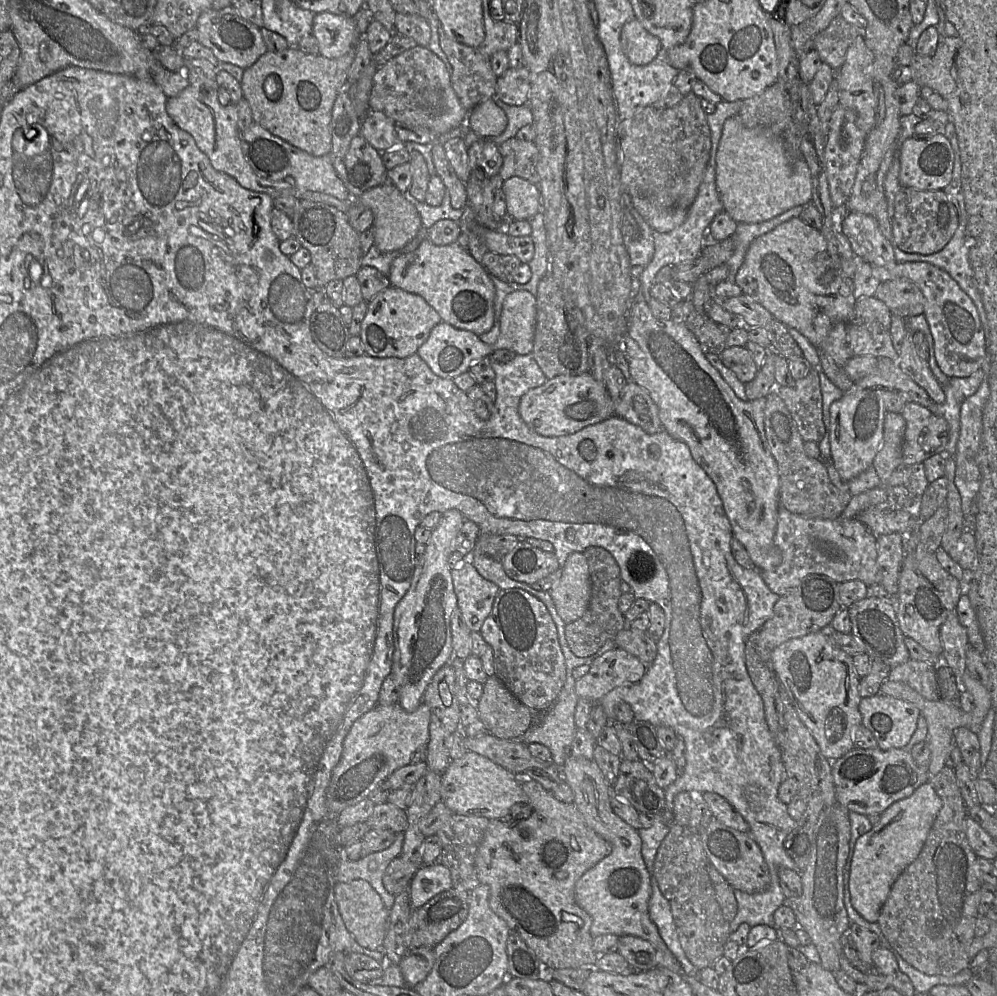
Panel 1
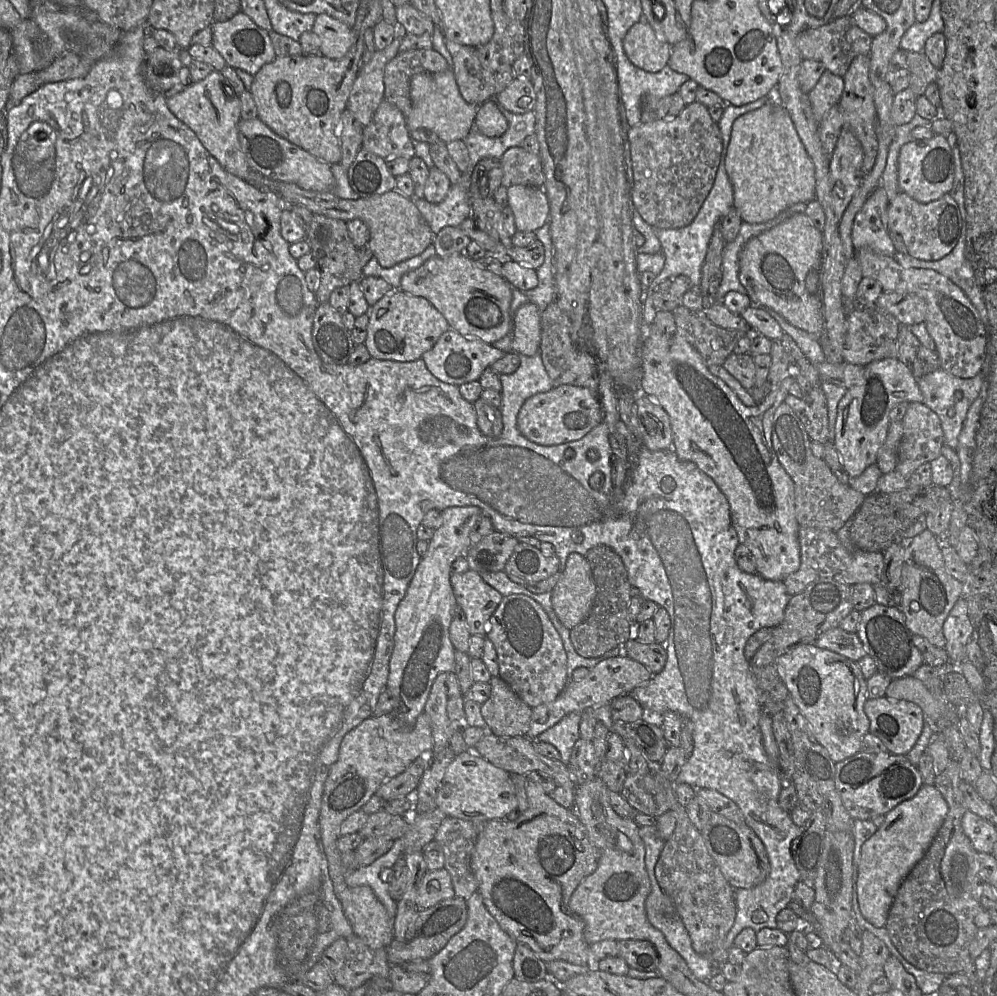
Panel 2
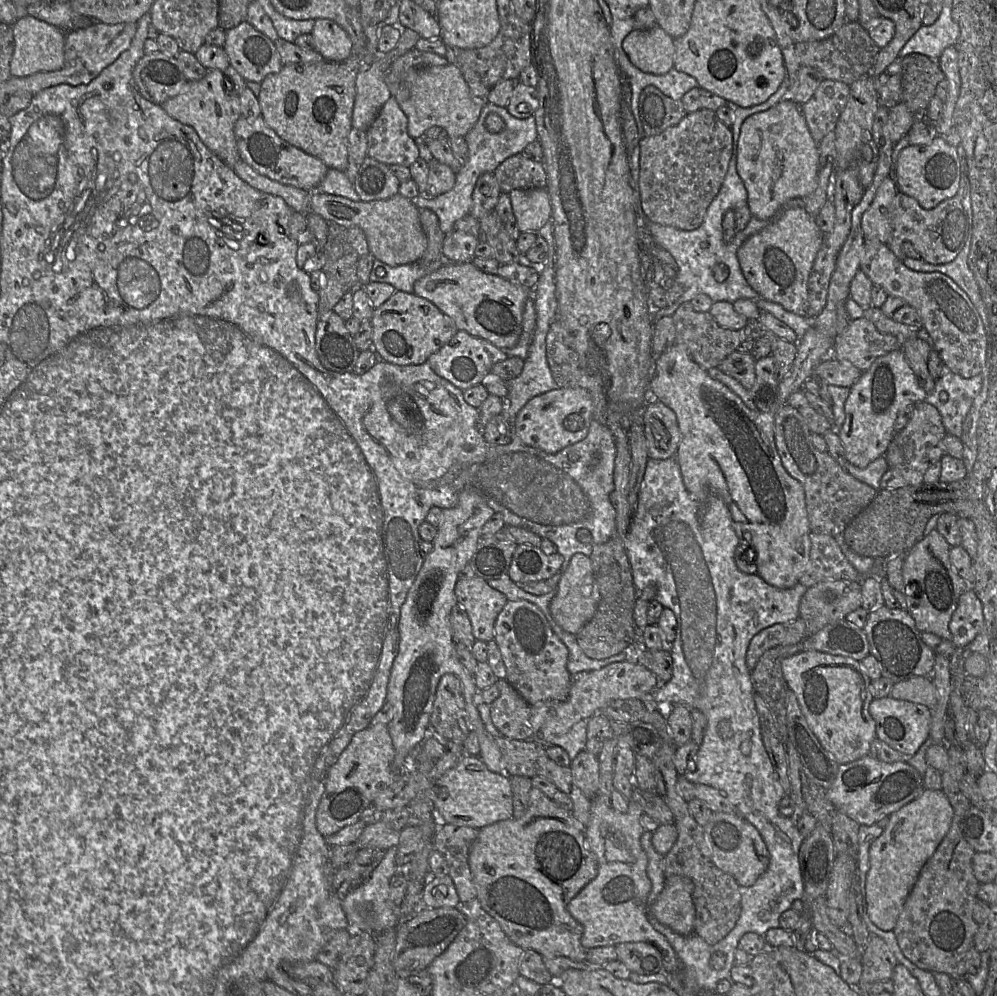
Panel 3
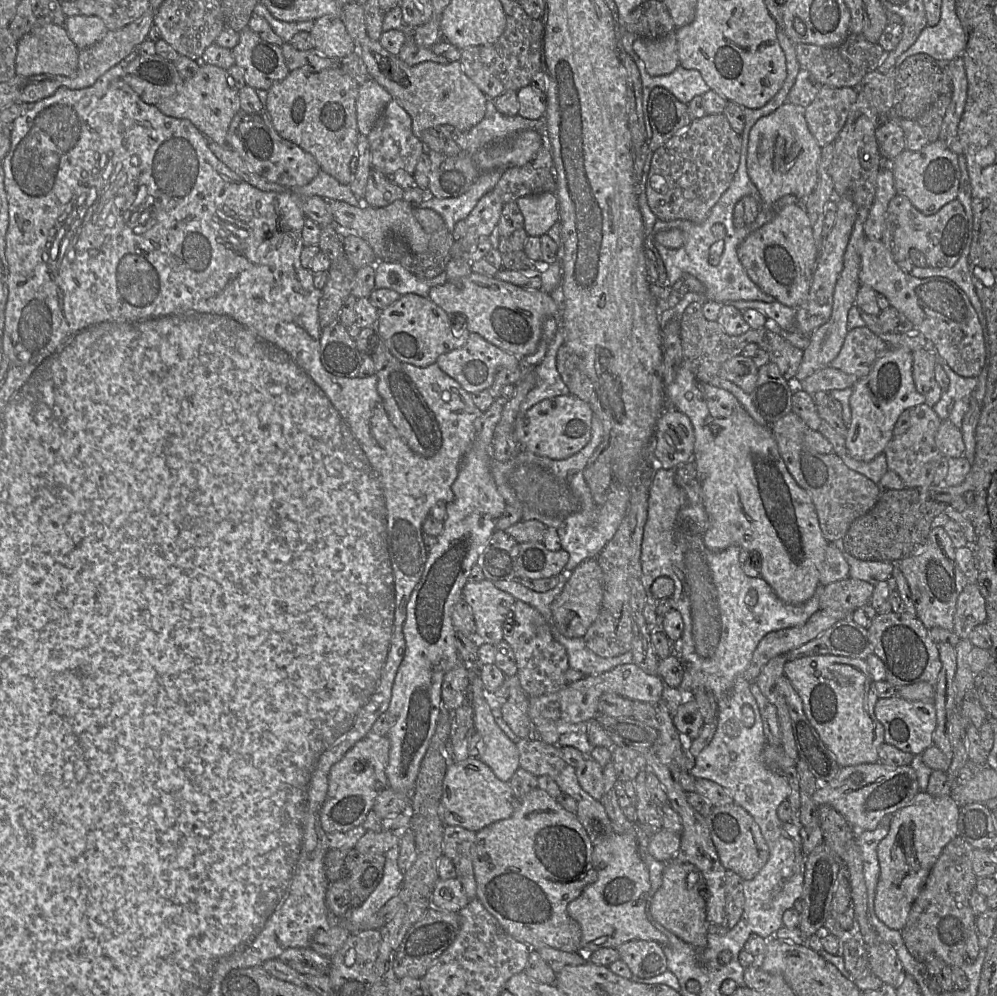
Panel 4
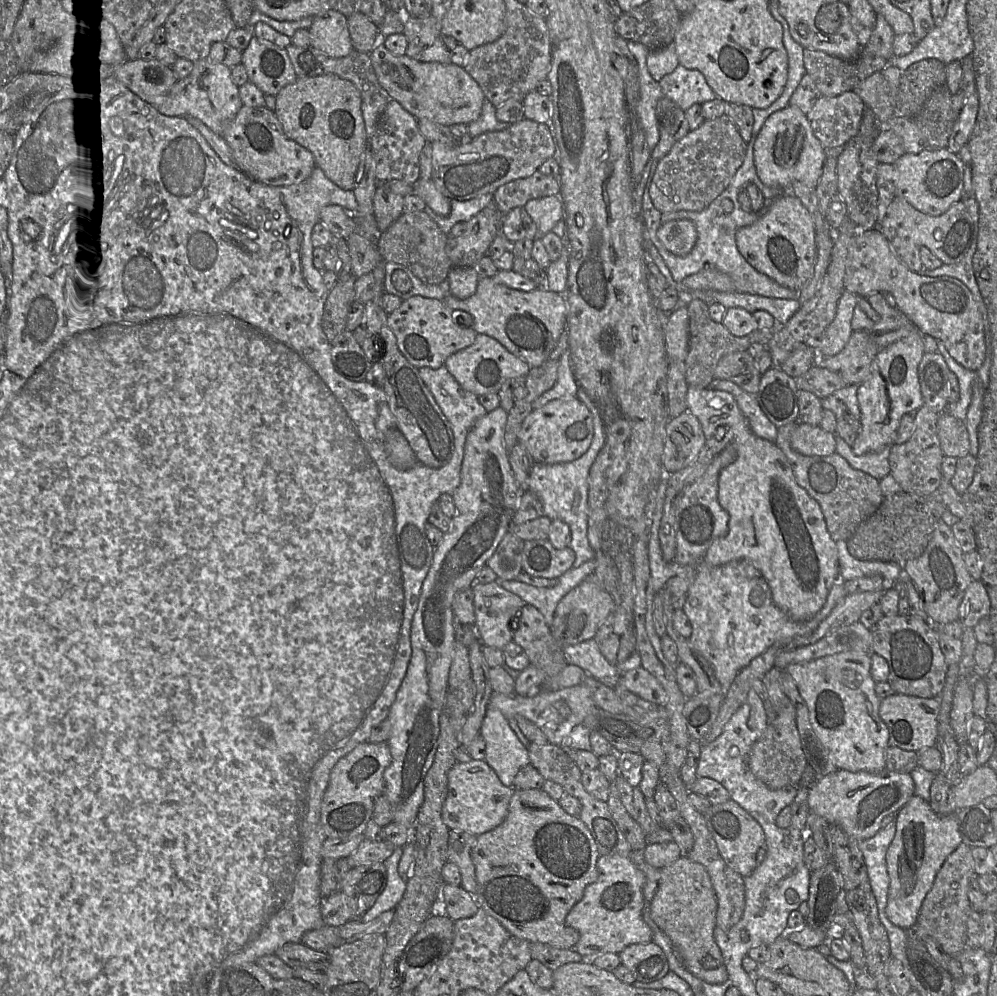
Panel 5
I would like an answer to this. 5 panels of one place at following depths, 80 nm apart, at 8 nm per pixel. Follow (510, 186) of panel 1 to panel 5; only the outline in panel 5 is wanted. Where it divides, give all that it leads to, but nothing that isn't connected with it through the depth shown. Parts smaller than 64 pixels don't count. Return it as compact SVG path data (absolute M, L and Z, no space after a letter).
M556 195L531 199L523 208L535 222L539 237L552 232L553 227L564 218L563 202Z

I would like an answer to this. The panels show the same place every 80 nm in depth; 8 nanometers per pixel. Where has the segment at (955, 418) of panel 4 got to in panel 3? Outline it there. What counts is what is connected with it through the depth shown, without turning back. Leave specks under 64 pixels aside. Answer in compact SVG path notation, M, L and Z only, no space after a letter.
M943 364L934 390L926 395L924 401L938 410L946 434L960 438L963 421L981 387L981 374L963 378Z

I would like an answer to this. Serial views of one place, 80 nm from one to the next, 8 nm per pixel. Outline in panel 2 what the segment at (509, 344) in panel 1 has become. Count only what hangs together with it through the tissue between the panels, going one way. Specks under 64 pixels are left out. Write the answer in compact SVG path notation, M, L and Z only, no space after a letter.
M527 302L512 316L512 340L510 351L532 356L540 351L541 325L538 307Z

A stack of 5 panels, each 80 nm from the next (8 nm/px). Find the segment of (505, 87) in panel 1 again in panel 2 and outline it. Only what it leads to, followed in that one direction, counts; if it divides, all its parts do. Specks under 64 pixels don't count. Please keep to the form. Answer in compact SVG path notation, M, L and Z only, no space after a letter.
M516 77L495 100L511 113L525 114L534 110L536 94L530 79Z

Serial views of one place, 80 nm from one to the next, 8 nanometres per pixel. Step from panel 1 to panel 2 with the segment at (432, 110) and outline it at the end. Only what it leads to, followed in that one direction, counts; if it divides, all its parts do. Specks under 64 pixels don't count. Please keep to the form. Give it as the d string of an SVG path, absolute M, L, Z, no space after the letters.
M434 49L399 53L384 69L384 99L406 117L411 111L409 84L412 76L422 72L438 73L448 68L446 60Z

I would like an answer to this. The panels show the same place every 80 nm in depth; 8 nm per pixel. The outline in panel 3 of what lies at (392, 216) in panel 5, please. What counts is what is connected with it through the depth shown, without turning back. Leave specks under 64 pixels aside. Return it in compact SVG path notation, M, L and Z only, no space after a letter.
M366 157L351 181L361 201L385 200L399 194L400 181L389 167Z

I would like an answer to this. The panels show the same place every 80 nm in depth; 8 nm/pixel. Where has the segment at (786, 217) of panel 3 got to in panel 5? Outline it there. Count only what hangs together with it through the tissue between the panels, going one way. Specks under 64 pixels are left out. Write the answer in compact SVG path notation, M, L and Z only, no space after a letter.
M794 196L779 197L764 216L739 229L736 245L756 271L781 286L800 292L813 276L816 262L814 222L809 211Z

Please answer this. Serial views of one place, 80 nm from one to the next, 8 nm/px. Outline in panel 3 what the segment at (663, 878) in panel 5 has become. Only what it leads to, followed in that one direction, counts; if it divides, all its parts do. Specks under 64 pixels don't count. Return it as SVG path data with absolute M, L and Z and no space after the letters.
M673 875L666 878L665 887L650 908L652 915L663 925L680 935L694 933L695 906L691 879Z

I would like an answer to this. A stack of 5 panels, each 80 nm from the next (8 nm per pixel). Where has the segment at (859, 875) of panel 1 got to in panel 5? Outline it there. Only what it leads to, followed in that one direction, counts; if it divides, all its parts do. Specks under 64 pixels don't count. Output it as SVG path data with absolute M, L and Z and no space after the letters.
M913 795L896 814L896 833L886 853L890 879L885 913L889 921L903 929L911 928L936 874L946 858L962 843L957 814L938 815L929 802Z

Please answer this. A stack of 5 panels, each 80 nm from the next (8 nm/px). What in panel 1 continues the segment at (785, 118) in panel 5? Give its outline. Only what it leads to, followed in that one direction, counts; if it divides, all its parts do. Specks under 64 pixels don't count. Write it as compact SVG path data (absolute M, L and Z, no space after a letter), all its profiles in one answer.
M738 117L728 118L723 125L715 154L715 183L723 211L737 223L760 223L795 207L812 202L812 178L800 149L788 149L778 134L765 127L746 127Z

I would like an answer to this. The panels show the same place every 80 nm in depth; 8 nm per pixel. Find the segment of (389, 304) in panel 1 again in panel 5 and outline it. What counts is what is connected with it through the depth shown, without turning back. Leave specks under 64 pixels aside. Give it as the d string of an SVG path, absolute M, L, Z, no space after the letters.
M412 296L388 315L386 325L395 335L397 346L410 364L417 368L440 368L446 359L469 346L476 338L472 327L462 326L453 317L453 310L441 300Z

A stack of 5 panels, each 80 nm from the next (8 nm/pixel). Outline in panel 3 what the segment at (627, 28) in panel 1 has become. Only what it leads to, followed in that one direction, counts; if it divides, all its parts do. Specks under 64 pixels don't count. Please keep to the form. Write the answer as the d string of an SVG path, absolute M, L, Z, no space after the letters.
M658 26L632 30L622 47L630 62L642 72L663 75L674 66L674 38Z

